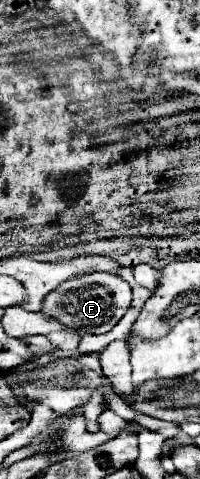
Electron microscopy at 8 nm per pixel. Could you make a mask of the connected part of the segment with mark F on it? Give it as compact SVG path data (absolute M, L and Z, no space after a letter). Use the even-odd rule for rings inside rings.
M94 272L94 274L78 276L78 278L72 278L72 280L74 282L94 282L94 286L78 288L78 290L66 290L66 292L54 290L44 298L42 310L40 310L42 314L56 318L56 322L60 322L62 326L82 330L82 332L88 332L88 334L104 334L108 330L112 330L112 326L130 308L132 292L130 292L130 286L120 276L106 274L106 272Z

